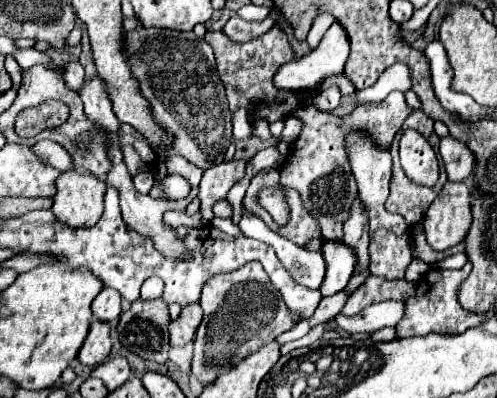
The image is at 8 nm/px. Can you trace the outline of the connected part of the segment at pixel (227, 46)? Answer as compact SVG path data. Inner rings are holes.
M272 27L266 35L262 35L258 39L252 39L248 43L234 43L222 31L206 31L204 39L214 49L218 73L220 73L220 79L226 87L226 97L228 97L232 113L236 109L244 107L250 123L256 123L260 119L266 119L268 123L274 123L274 121L284 121L292 111L296 111L298 107L308 103L310 95L306 91L278 89L274 85L276 71L282 65L296 59L294 49L288 43L288 37L278 27Z

